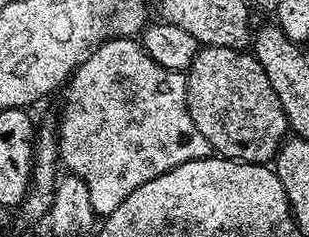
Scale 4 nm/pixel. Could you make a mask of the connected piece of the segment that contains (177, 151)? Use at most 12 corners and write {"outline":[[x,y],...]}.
{"outline":[[137,38],[66,80],[58,158],[95,216],[211,158]]}

